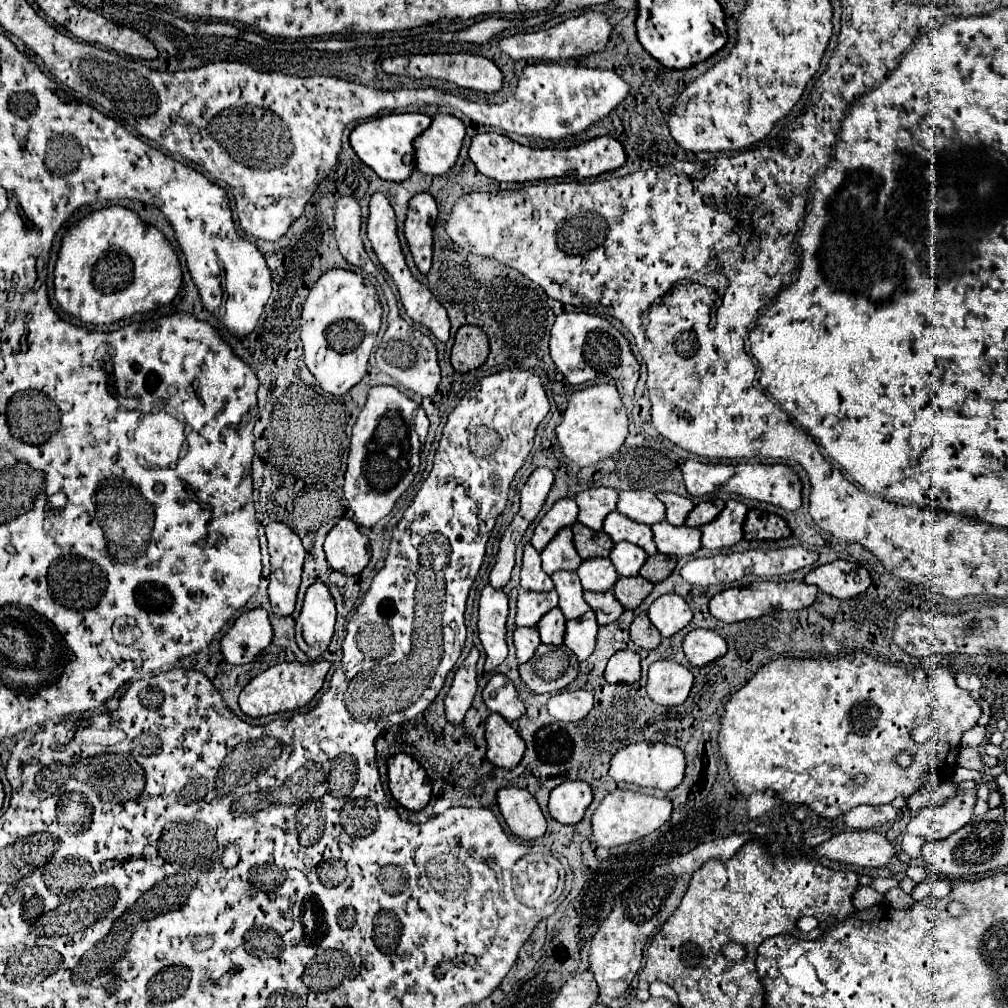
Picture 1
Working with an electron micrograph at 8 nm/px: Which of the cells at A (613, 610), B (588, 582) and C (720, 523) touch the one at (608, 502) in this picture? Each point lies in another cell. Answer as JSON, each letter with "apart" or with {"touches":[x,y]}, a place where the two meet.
{"A":"apart","B":"apart","C":"apart"}

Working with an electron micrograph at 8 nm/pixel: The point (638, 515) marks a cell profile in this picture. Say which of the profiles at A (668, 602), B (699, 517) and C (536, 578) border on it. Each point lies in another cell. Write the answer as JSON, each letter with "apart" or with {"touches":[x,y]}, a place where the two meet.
{"A":"apart","B":"apart","C":"apart"}

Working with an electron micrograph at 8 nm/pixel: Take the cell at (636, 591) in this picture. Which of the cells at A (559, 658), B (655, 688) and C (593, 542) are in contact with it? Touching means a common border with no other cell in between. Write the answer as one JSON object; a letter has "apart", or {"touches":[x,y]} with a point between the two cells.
{"A":"apart","B":"apart","C":"apart"}

